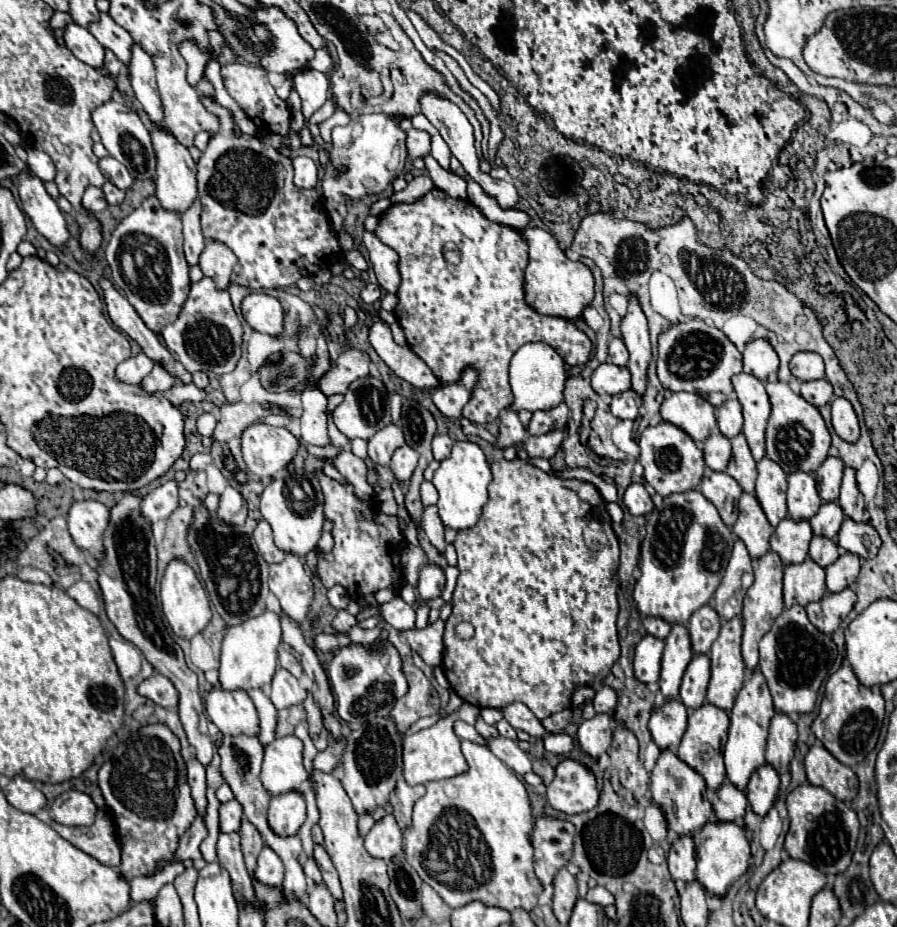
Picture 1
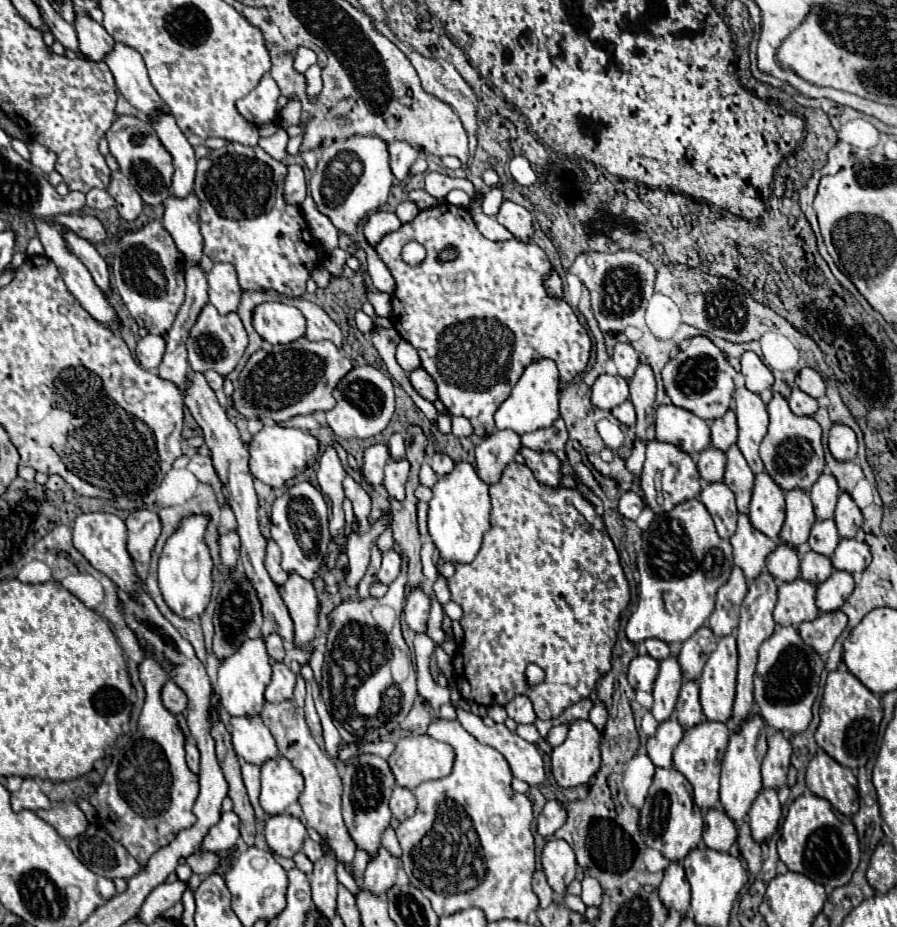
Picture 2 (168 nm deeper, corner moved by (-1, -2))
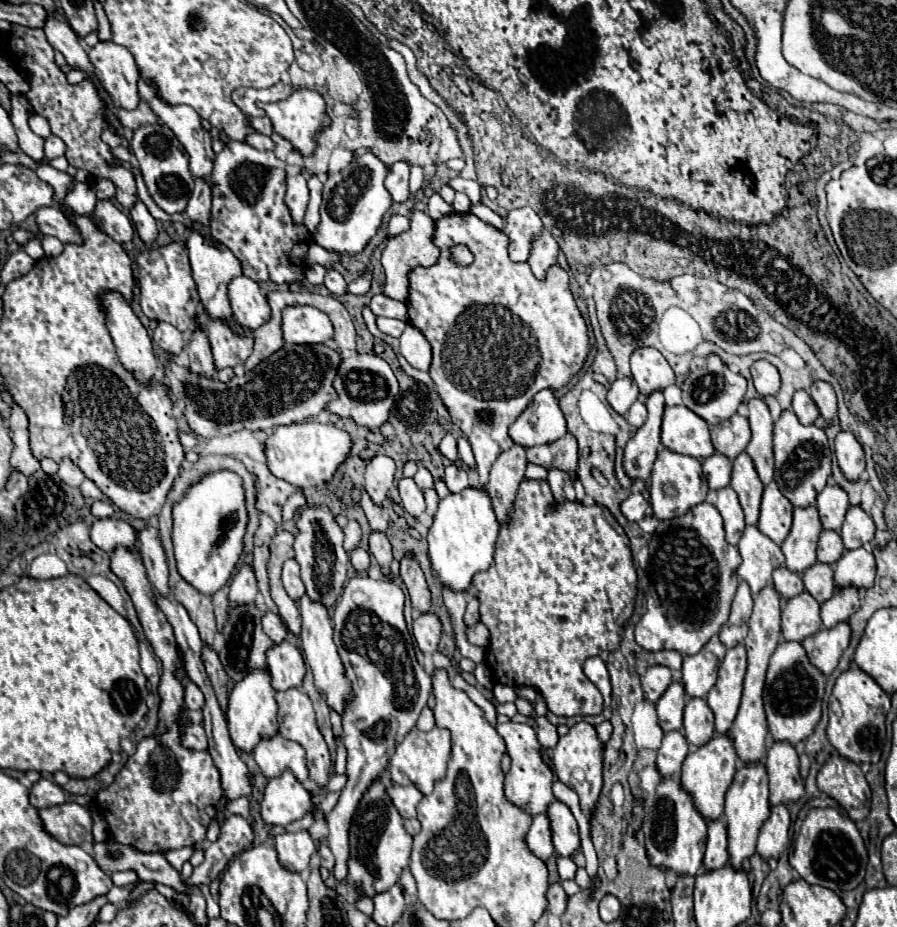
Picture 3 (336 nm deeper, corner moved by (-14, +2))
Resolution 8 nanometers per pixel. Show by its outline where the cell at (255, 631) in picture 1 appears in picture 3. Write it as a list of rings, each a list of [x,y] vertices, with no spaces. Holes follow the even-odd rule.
[[[260,667],[256,671],[250,671],[236,683],[230,691],[230,703],[228,703],[228,731],[230,737],[242,753],[252,753],[256,743],[262,735],[276,735],[278,721],[276,721],[276,699],[274,699],[274,687],[272,687],[272,675],[268,675],[268,667]]]

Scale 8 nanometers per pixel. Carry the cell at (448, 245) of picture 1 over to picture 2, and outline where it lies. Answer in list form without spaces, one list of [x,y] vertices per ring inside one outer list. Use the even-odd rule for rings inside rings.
[[[443,203],[421,211],[411,223],[405,223],[401,229],[385,235],[375,245],[375,251],[397,283],[391,299],[393,311],[389,317],[393,327],[419,351],[421,367],[433,379],[437,397],[443,401],[447,411],[469,419],[477,439],[485,439],[495,431],[495,411],[509,397],[525,367],[533,361],[551,359],[557,365],[561,383],[573,381],[573,377],[583,373],[587,367],[591,339],[577,321],[573,309],[561,297],[551,297],[547,293],[545,279],[551,275],[553,265],[545,251],[535,243],[519,243],[517,239],[489,241],[479,233],[467,209]],[[409,241],[417,241],[425,247],[427,257],[421,265],[411,267],[401,259],[401,249]],[[447,245],[455,245],[459,249],[457,259],[437,261],[439,251]]]

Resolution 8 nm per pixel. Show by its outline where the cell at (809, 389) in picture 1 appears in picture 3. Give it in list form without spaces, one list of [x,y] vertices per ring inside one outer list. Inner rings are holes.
[[[796,391],[794,393],[792,409],[798,415],[802,425],[810,425],[820,417],[820,411],[816,411],[816,403],[812,403],[812,397],[806,391]]]

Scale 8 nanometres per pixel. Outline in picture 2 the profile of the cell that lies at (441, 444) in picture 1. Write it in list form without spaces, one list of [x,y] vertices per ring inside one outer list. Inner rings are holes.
[[[435,453],[435,455],[429,459],[429,465],[431,465],[431,469],[437,473],[437,477],[449,475],[449,473],[453,471],[453,467],[455,467],[455,463],[451,461],[451,457],[445,455],[445,453]]]

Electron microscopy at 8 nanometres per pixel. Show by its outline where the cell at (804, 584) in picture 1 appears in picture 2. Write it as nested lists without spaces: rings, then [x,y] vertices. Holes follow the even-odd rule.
[[[803,579],[779,583],[779,601],[773,611],[775,623],[783,627],[799,627],[805,621],[813,621],[819,615],[819,609],[815,607],[815,591],[817,587]]]

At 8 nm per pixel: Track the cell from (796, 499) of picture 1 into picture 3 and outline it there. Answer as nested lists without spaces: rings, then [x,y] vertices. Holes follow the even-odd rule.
[[[796,507],[792,529],[782,543],[786,555],[786,567],[796,573],[804,573],[816,563],[816,547],[822,531],[820,515],[816,507]]]

